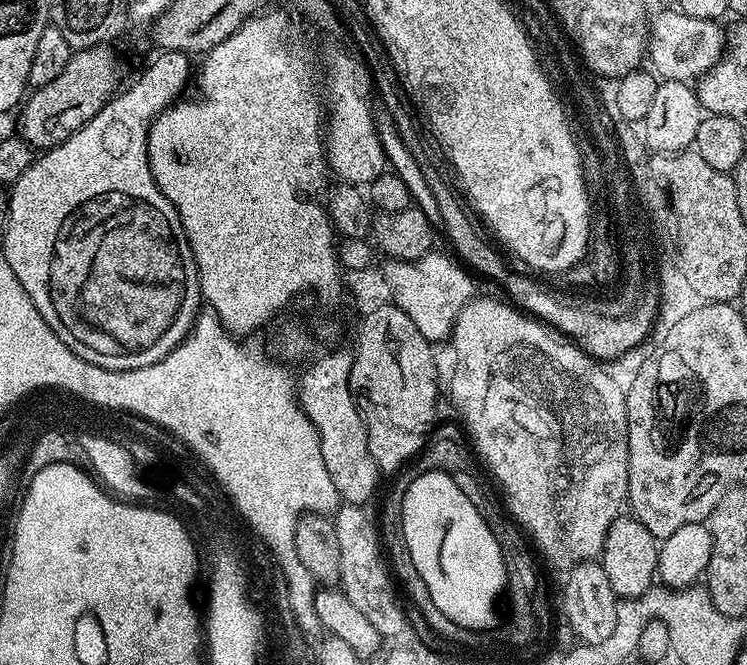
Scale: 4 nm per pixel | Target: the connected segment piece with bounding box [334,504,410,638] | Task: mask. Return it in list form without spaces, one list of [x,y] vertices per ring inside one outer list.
[[[344,504],[334,513],[338,546],[342,546],[340,584],[344,595],[350,602],[354,602],[354,606],[358,606],[358,610],[362,610],[362,614],[366,614],[366,618],[373,624],[374,630],[380,632],[381,637],[400,636],[404,631],[409,631],[410,616],[409,613],[404,613],[404,608],[396,597],[397,585],[390,575],[390,568],[382,551],[382,536],[378,531],[377,521],[368,517],[368,510],[358,504]]]

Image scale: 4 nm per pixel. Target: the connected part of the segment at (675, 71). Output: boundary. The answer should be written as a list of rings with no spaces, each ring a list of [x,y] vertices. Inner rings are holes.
[[[679,10],[661,11],[651,25],[646,53],[650,64],[652,60],[655,75],[660,80],[699,81],[722,59],[726,51],[726,32],[720,26],[715,20],[690,18]]]

